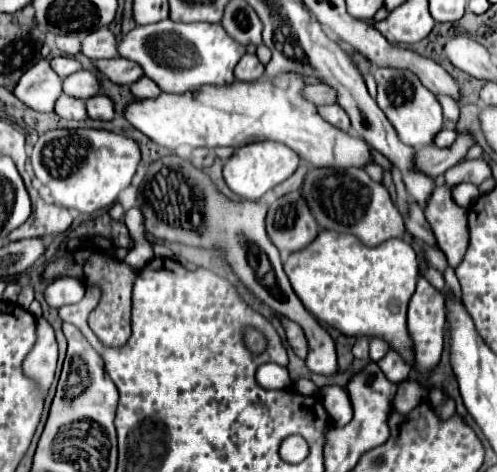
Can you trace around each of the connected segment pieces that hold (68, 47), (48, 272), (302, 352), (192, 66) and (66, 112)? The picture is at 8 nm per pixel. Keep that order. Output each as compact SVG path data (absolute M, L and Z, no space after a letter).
M61 35L57 37L57 49L63 51L65 55L77 55L81 51L81 41L71 35Z
M95 247L77 249L73 253L67 253L53 263L49 263L41 275L41 279L55 279L55 277L75 277L79 281L85 281L85 285L99 285L103 289L99 305L89 315L89 327L93 333L109 347L121 347L123 341L131 335L131 308L132 289L135 283L135 269L129 267L125 261L117 261L109 253L95 251Z
M277 315L277 319L279 319L281 325L285 327L287 341L291 343L291 349L295 351L295 355L301 357L301 359L305 359L309 349L307 349L307 339L305 339L305 335L303 335L303 329L301 329L297 323L293 323L293 321L289 321L287 317L283 317L283 315Z
M171 19L141 25L123 35L117 55L135 61L149 79L153 79L165 93L195 91L205 83L225 85L235 81L233 69L245 55L245 47L235 43L221 25L211 23L173 23Z
M61 95L59 101L55 101L55 109L53 109L59 117L63 119L87 119L87 111L85 111L85 101L83 99L75 99L69 95Z

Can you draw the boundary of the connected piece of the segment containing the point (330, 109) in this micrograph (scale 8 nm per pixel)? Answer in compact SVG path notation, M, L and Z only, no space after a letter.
M325 105L325 107L319 107L319 115L329 121L331 125L343 129L343 131L349 131L351 125L349 125L349 117L347 113L339 107L339 105Z

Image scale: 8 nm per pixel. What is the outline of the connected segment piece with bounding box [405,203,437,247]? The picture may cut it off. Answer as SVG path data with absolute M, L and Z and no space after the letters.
M411 203L411 209L409 209L409 215L405 217L405 227L407 231L417 237L417 239L423 239L427 245L435 245L437 247L437 241L435 241L435 235L423 215L423 209L419 209L417 203Z

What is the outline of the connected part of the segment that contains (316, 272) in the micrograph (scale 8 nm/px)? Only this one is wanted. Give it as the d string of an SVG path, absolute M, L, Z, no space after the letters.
M319 231L315 241L301 249L299 253L291 253L283 263L283 269L291 281L293 291L305 305L309 313L313 313L319 321L335 327L337 331L351 337L379 337L391 345L391 349L399 351L407 363L415 365L415 355L411 351L411 337L407 333L407 303L415 293L415 283L419 277L417 255L409 243L403 239L389 239L379 247L363 245L355 235L335 233L335 231Z

